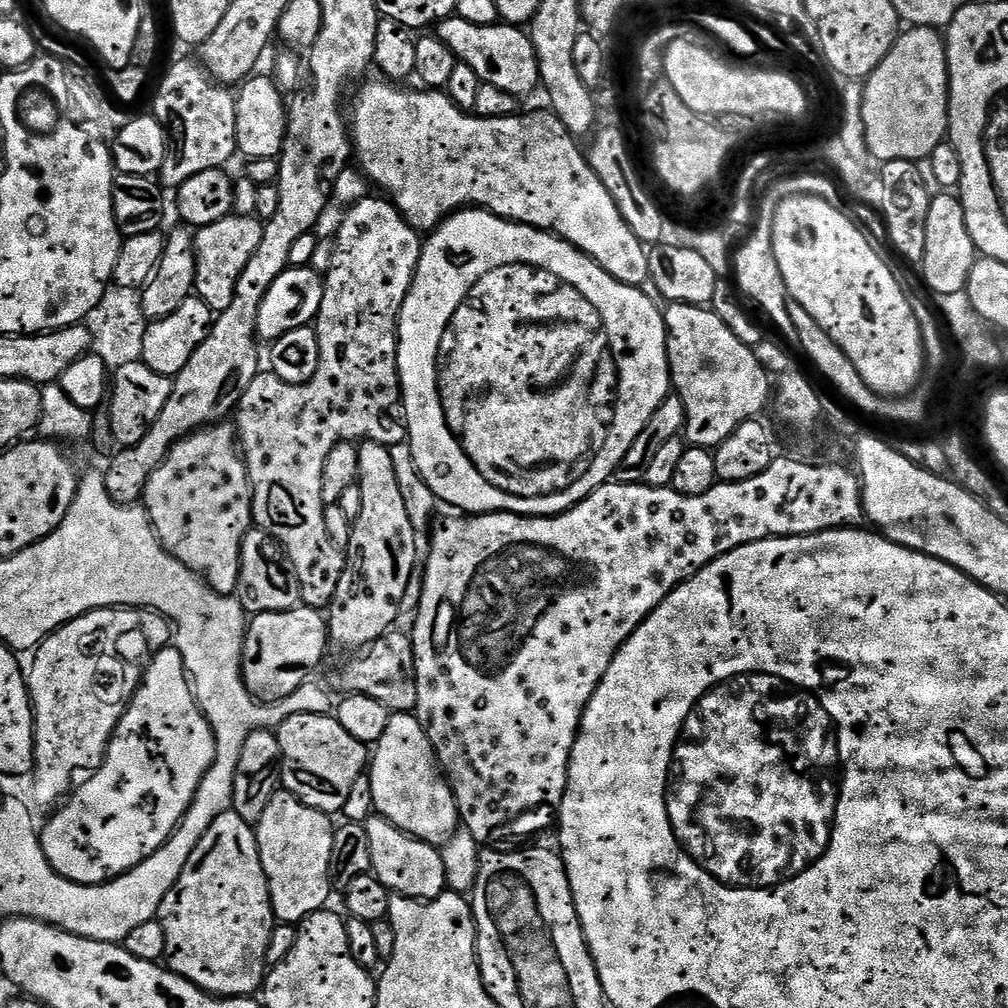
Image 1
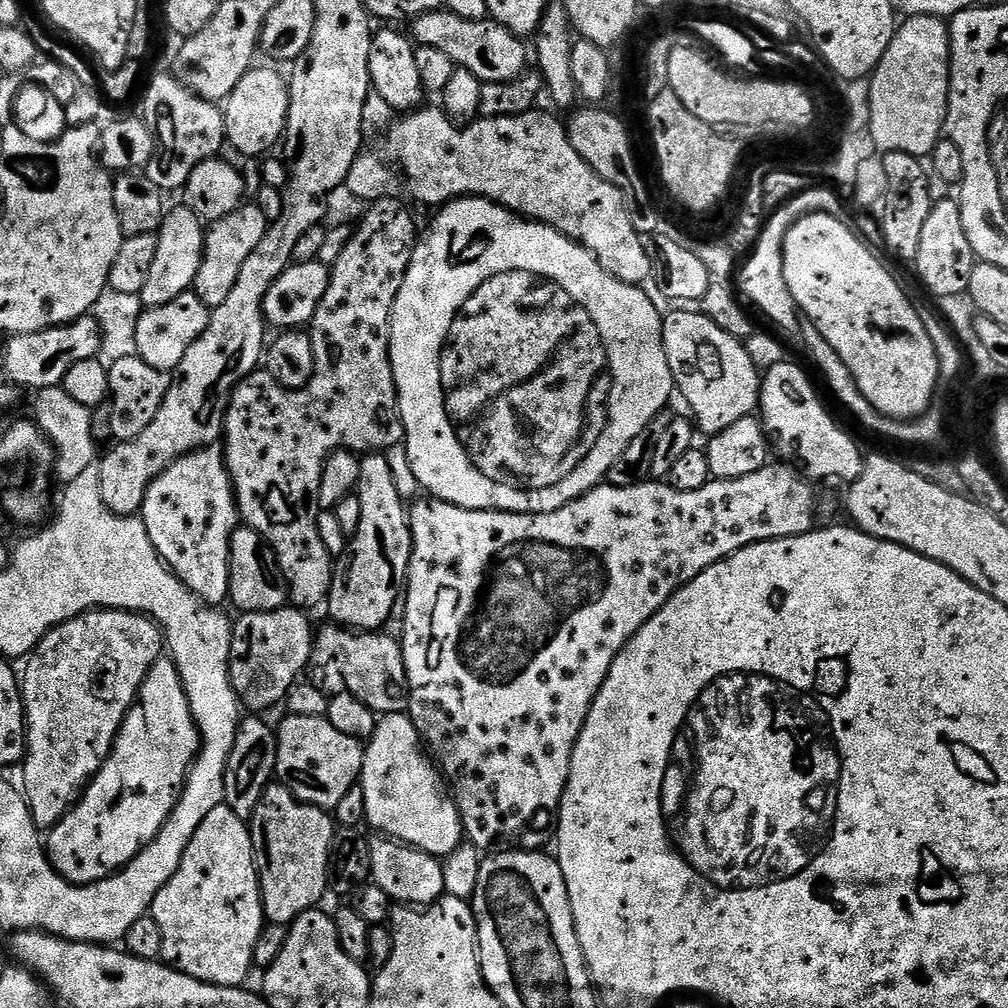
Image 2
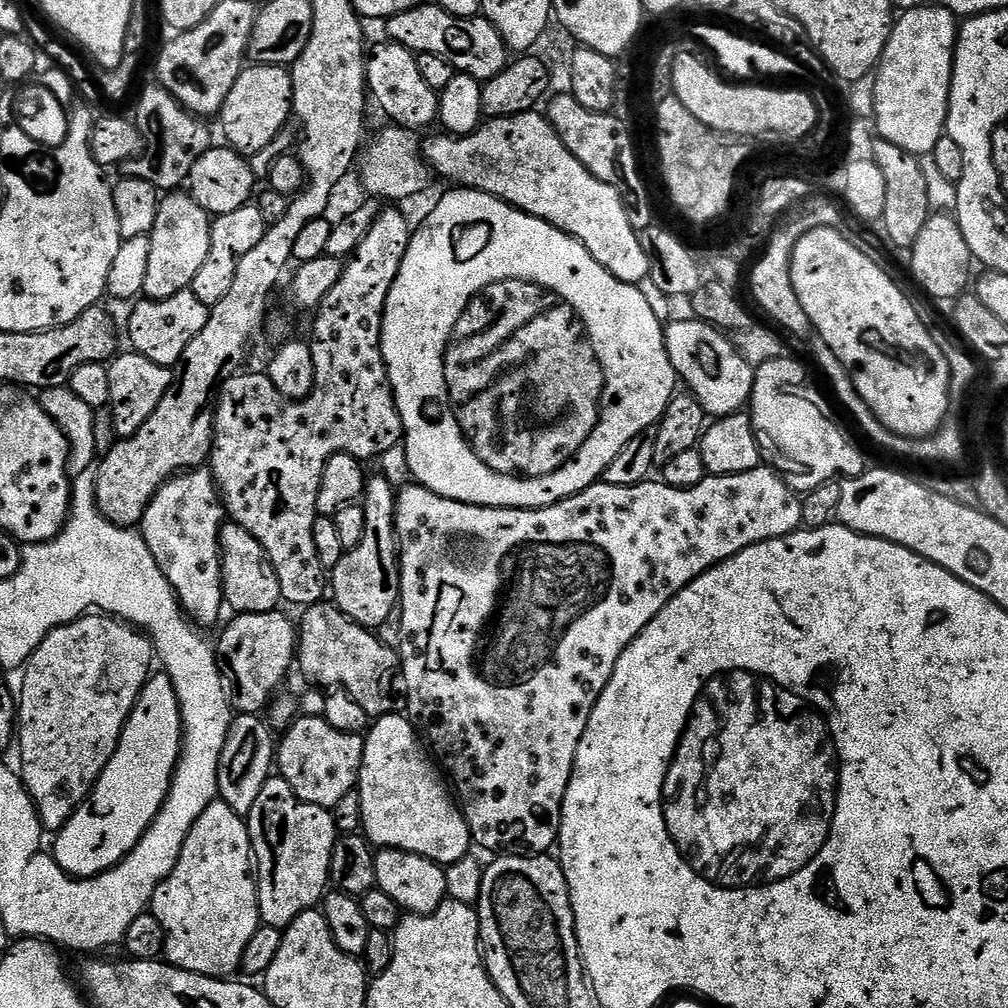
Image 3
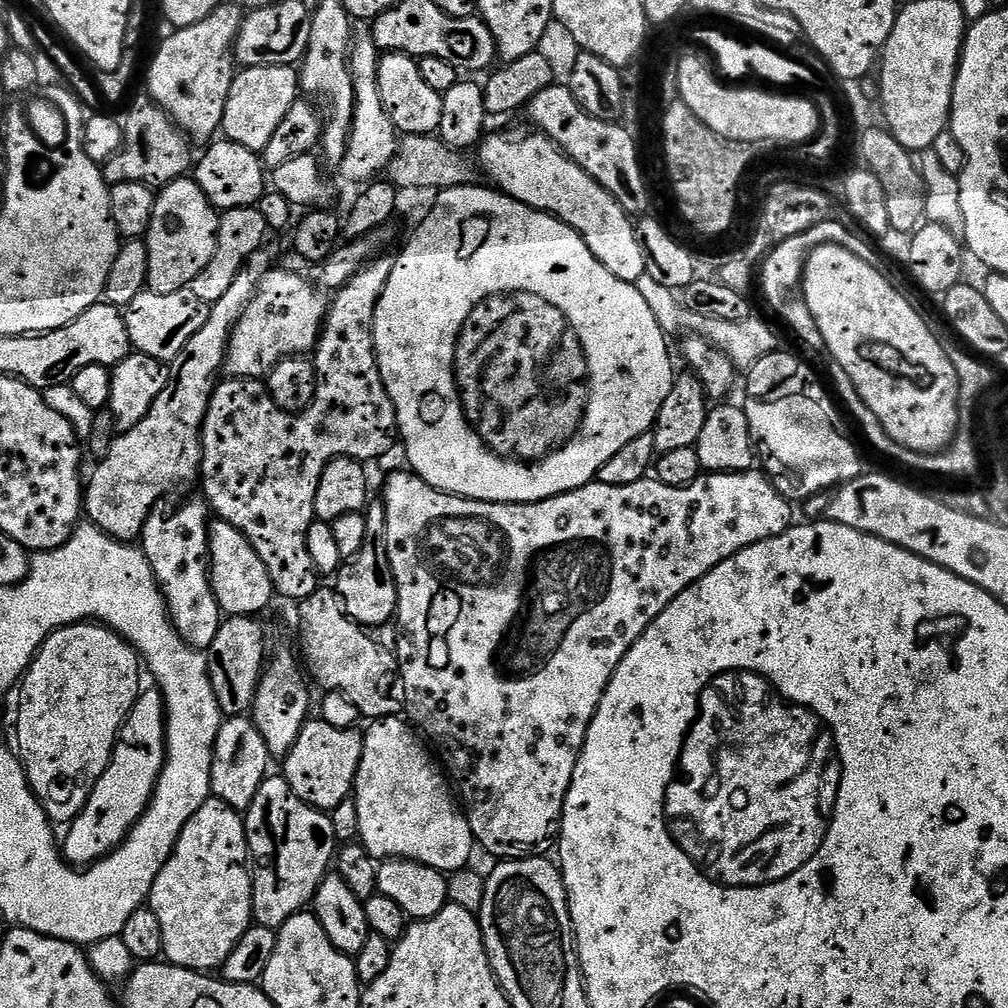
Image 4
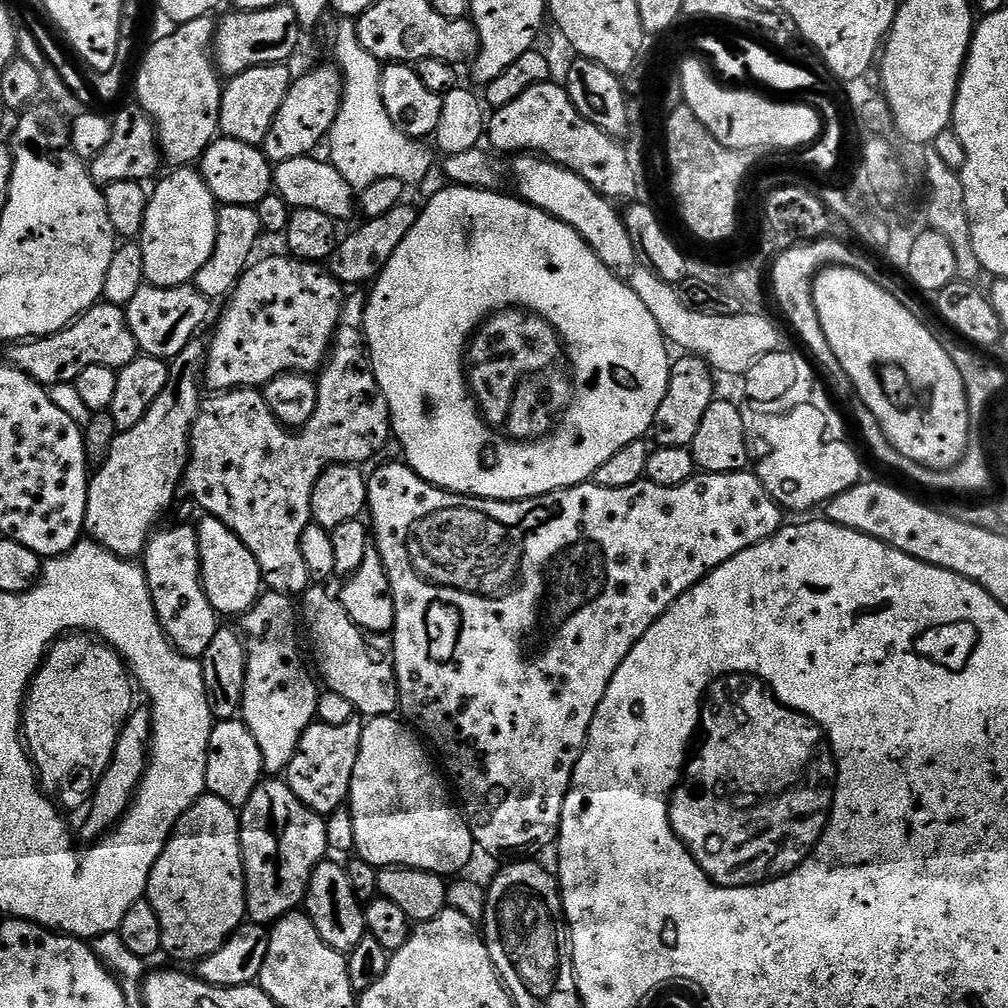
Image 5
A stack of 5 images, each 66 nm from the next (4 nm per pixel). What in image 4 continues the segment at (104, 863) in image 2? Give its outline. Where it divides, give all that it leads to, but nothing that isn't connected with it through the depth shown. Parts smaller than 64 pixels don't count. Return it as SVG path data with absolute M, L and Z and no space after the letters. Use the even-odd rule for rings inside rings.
M143 689L120 731L109 765L98 778L88 804L67 829L68 837L62 840L62 852L67 863L73 866L96 863L113 852L140 821L152 801L152 792L164 768L167 748L165 723L164 697L159 689Z

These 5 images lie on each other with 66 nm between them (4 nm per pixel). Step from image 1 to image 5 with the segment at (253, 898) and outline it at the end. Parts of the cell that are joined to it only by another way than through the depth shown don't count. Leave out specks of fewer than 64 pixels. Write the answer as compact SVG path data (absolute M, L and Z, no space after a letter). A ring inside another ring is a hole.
M205 794L182 814L174 826L172 836L162 850L162 858L150 874L146 899L154 906L158 922L162 922L162 949L176 960L199 962L214 954L245 923L248 911L244 856L240 852L240 818L237 809L231 808L222 798Z

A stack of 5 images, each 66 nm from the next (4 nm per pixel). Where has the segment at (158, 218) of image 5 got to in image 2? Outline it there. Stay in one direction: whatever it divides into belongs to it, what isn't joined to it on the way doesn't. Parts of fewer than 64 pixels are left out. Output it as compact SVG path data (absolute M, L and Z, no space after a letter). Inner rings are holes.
M187 206L179 207L173 212L171 209L165 215L156 236L158 254L154 254L154 267L150 269L150 278L146 278L146 286L142 286L139 294L144 308L157 308L166 306L166 302L174 302L174 298L191 289L194 278L198 274L198 266L202 266L205 225Z

